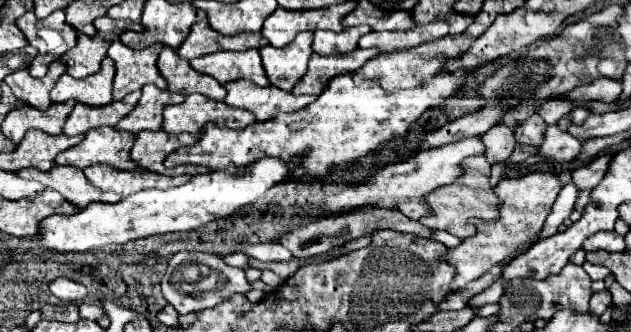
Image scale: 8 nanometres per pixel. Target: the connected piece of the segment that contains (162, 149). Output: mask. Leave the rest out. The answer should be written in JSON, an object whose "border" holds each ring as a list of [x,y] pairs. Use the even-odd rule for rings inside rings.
{"border":[[[138,132],[134,146],[130,150],[132,160],[150,172],[158,172],[158,174],[166,174],[166,176],[180,176],[180,174],[202,174],[206,172],[202,166],[176,166],[176,168],[166,168],[164,166],[164,158],[174,152],[180,146],[190,146],[194,144],[198,138],[190,136],[190,134],[180,134],[180,136],[170,136],[166,132]]]}

